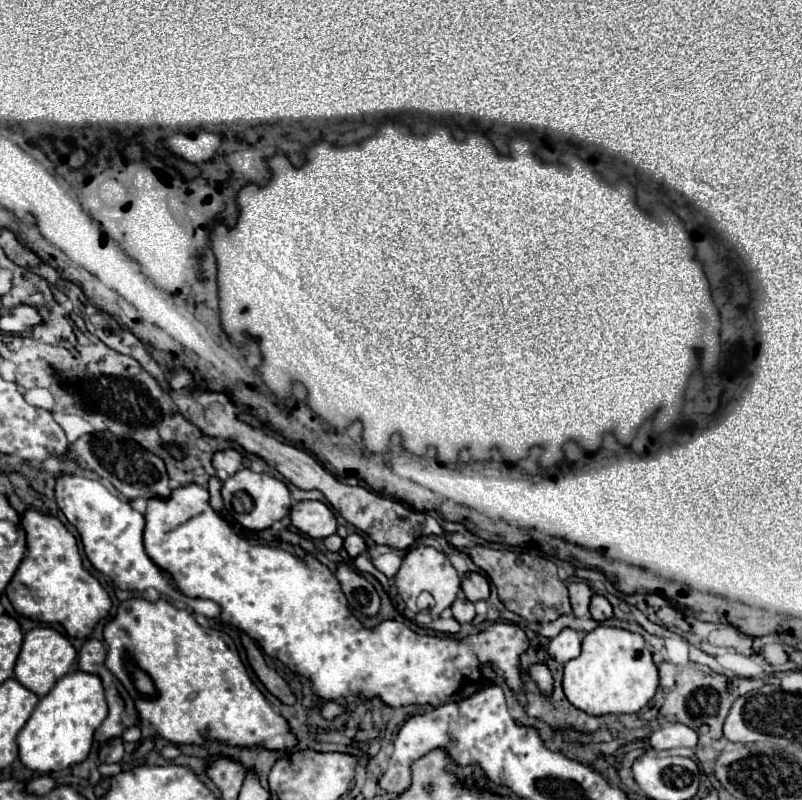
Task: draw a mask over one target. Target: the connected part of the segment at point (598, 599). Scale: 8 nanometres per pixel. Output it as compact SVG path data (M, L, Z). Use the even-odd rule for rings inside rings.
M594 594L592 600L590 600L590 614L592 614L592 618L598 620L598 622L600 622L600 620L606 620L606 618L612 616L612 606L610 606L610 602L608 602L604 596Z

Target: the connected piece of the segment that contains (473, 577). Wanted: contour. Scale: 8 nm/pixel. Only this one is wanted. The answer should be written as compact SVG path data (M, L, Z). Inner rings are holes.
M468 572L462 578L462 592L466 594L466 598L470 602L478 602L478 600L488 600L490 596L490 584L488 580L478 574L478 572Z

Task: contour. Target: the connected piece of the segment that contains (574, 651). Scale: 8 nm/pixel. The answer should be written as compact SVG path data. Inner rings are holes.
M564 628L556 638L550 640L548 654L560 664L566 664L568 660L576 658L580 654L580 634L576 630Z

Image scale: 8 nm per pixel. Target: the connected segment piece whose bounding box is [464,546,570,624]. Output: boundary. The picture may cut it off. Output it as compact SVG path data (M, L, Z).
M476 546L464 550L470 554L472 562L482 568L498 590L500 602L514 614L526 618L528 622L552 622L562 614L570 614L570 600L566 584L558 578L556 566L548 558L530 556L514 550L490 550L486 546Z

